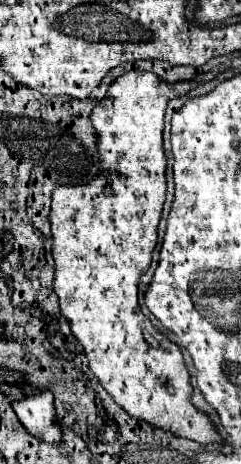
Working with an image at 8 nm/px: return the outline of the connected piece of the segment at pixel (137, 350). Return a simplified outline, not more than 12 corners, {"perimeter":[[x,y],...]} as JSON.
{"perimeter":[[128,71],[92,111],[102,173],[58,185],[54,291],[132,417],[224,443],[142,315],[164,111]]}

